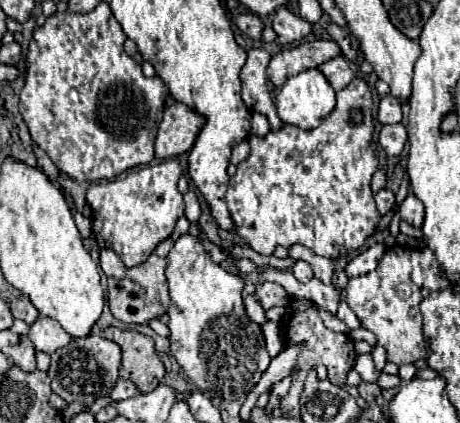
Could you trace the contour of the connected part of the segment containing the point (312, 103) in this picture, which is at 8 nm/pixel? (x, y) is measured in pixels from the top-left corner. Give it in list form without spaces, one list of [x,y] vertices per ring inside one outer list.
[[[317,68],[303,70],[291,76],[283,84],[283,88],[279,90],[275,98],[275,106],[277,106],[277,114],[283,124],[293,124],[303,130],[311,130],[311,128],[317,128],[323,122],[323,118],[335,108],[335,90],[329,84],[329,80],[323,76],[321,70]]]

